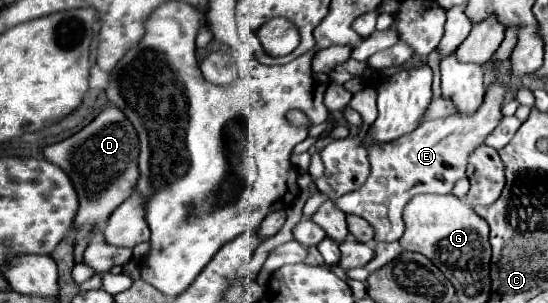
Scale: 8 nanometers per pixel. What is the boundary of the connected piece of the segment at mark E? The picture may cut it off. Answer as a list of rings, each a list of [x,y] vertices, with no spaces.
[[[493,80],[487,86],[483,106],[475,110],[475,114],[455,114],[437,120],[425,120],[415,132],[391,142],[389,146],[375,144],[369,150],[371,174],[359,190],[345,194],[335,200],[335,206],[345,214],[354,214],[365,218],[375,228],[373,242],[393,242],[399,240],[405,232],[403,208],[405,204],[423,192],[431,194],[451,194],[457,180],[465,176],[469,152],[485,144],[487,134],[495,130],[499,120],[503,118],[501,106],[505,94],[509,92],[509,84],[505,80]]]

